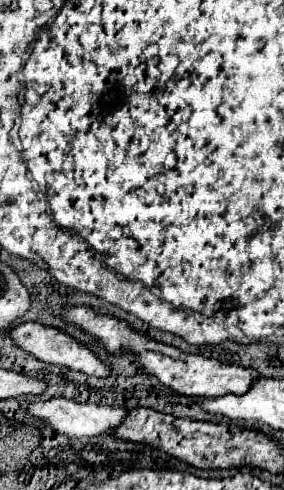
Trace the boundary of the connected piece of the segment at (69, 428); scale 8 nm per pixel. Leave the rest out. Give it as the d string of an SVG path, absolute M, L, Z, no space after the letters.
M49 399L43 403L33 403L29 407L29 413L37 417L41 423L49 425L55 433L67 435L67 437L95 437L103 435L115 429L115 425L121 425L121 419L127 417L125 407L107 407L107 405L95 405L95 403L77 403L71 399Z

